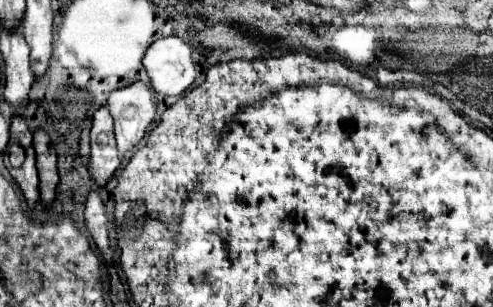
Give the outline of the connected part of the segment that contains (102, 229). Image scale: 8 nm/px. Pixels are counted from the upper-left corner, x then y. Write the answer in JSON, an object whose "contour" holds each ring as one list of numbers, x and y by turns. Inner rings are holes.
{"contour":[[92,191,88,195,86,201,86,211,84,211,84,225,90,231,98,251,108,251,104,253,104,259,112,257,112,249,110,249,110,239,108,239,108,217,106,217,106,205,100,199,100,195,96,191]]}

